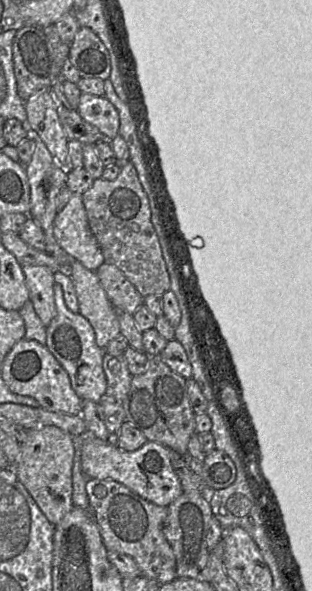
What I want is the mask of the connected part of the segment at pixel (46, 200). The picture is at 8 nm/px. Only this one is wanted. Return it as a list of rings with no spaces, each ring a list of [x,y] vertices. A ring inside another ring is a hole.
[[[33,137],[35,147],[30,162],[25,167],[25,172],[30,186],[30,208],[28,215],[43,230],[46,242],[46,252],[56,257],[63,268],[69,267],[72,260],[69,255],[60,247],[54,237],[54,219],[58,212],[57,197],[61,189],[66,186],[67,169],[60,166],[52,157],[45,144],[37,137]]]

